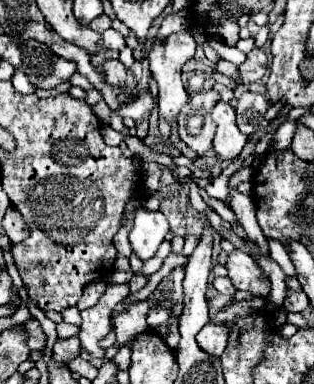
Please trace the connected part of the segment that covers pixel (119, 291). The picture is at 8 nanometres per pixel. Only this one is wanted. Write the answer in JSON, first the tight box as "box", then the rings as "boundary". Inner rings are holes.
{"box":[79,285,131,359],"boundary":[[[109,285],[103,297],[99,299],[99,303],[81,313],[83,323],[81,323],[79,341],[81,341],[81,347],[87,353],[91,353],[91,357],[105,359],[105,349],[99,345],[99,341],[111,333],[113,307],[121,303],[129,293],[131,291],[127,285]]]}

